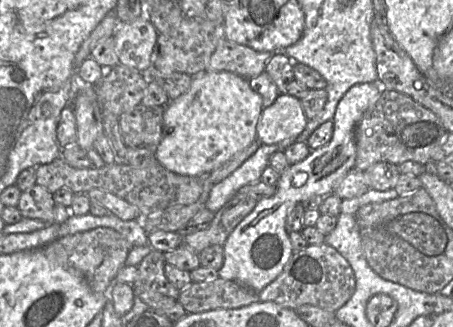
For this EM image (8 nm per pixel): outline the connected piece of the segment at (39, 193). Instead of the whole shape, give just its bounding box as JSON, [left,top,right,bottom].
[17,184,55,224]

